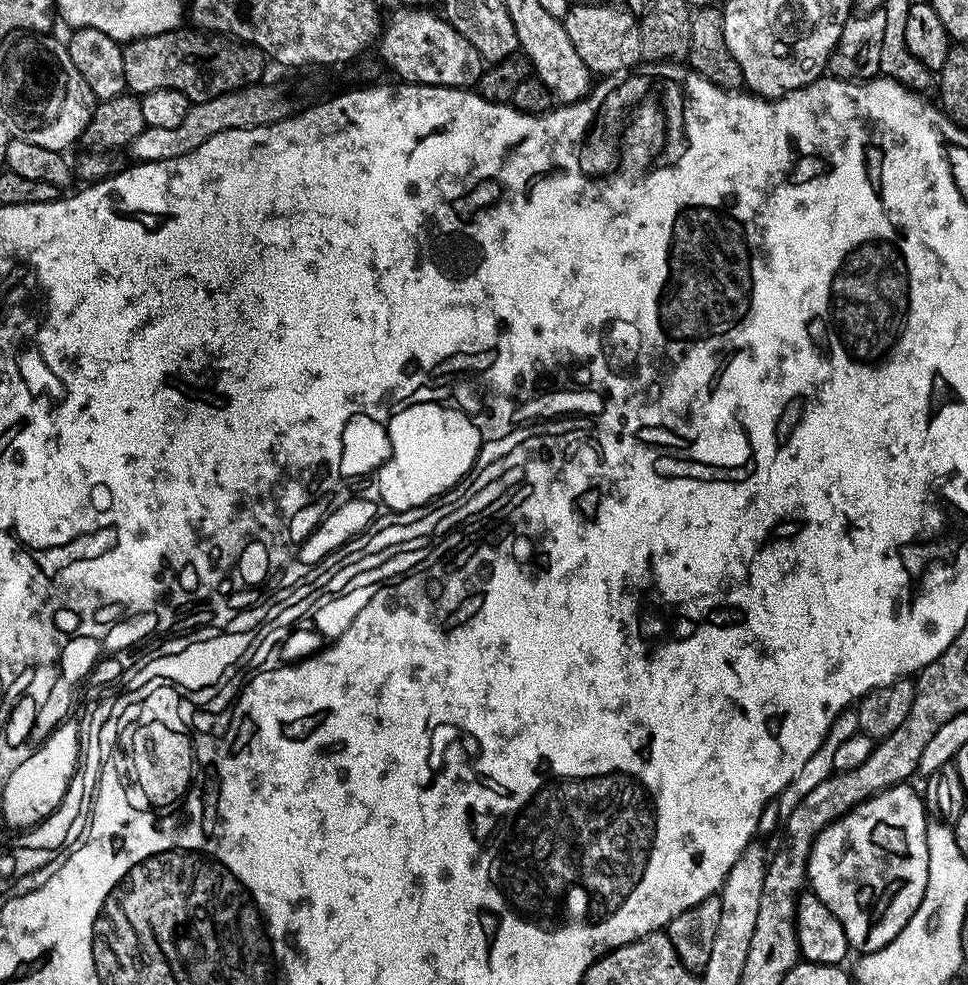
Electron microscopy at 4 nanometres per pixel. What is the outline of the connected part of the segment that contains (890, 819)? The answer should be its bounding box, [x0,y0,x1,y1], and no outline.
[808,782,930,954]

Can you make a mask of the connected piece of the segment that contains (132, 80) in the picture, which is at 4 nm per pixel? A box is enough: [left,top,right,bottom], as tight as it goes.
[124,30,266,102]

